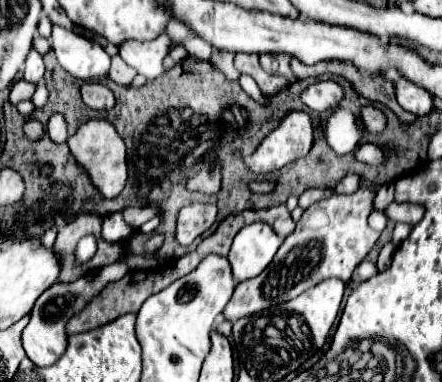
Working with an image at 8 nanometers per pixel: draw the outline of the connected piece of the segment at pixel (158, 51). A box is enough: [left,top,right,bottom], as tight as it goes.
[119,34,169,80]

